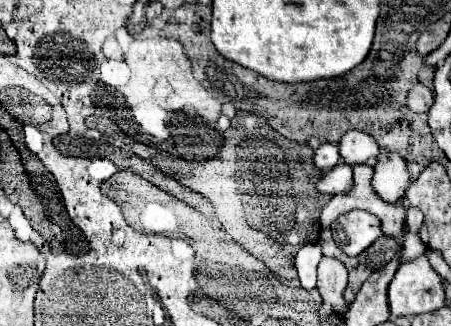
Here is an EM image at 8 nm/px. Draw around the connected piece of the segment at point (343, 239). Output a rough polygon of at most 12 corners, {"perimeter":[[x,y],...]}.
{"perimeter":[[351,211],[331,223],[335,243],[357,257],[383,235],[381,219]]}

